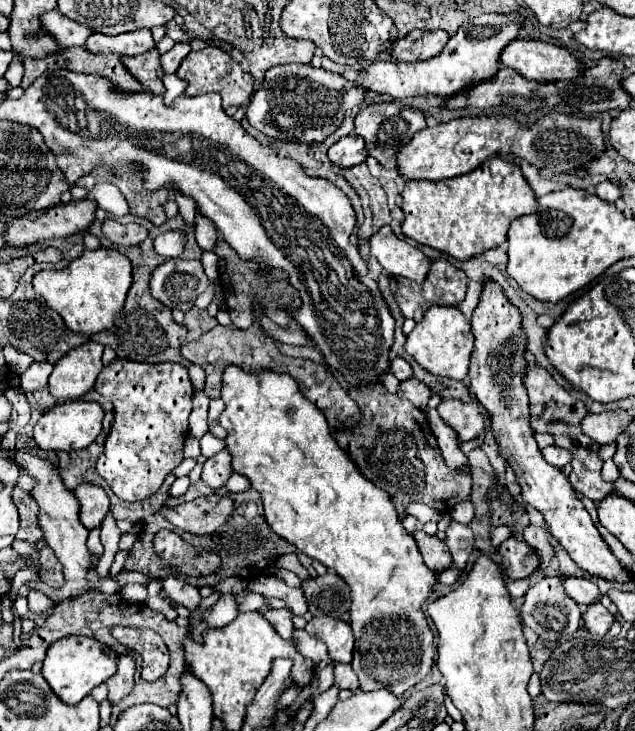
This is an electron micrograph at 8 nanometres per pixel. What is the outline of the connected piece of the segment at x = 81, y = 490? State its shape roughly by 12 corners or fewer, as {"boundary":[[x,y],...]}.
{"boundary":[[84,483],[72,491],[86,529],[100,527],[108,495],[100,485]]}

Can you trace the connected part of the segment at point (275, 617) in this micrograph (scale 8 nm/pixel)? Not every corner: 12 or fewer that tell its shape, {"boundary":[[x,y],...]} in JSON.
{"boundary":[[288,609],[266,611],[282,639],[292,639],[292,613]]}

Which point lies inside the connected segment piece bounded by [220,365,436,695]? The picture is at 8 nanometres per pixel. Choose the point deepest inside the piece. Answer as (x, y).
(314, 495)

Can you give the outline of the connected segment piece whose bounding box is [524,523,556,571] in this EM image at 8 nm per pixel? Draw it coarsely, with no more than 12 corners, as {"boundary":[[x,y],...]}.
{"boundary":[[530,523],[524,527],[524,541],[540,551],[540,571],[556,555],[550,545],[548,525]]}

